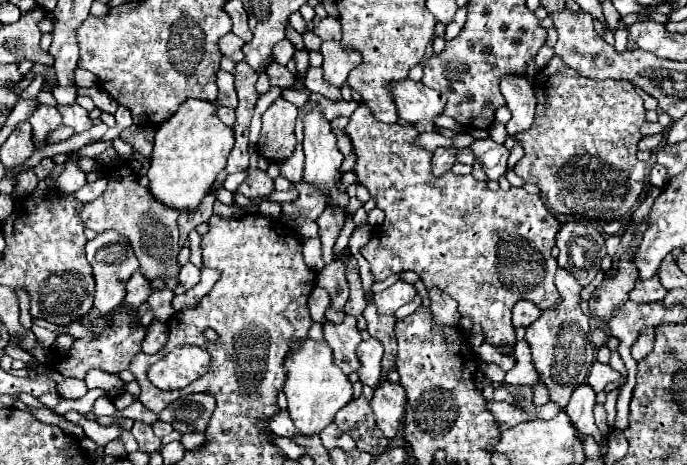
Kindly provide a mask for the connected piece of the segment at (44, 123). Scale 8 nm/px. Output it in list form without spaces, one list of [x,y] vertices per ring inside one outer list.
[[[39,104],[37,110],[33,112],[33,116],[29,118],[29,122],[33,124],[33,140],[35,140],[35,146],[37,148],[43,148],[47,146],[45,144],[45,136],[61,126],[61,114],[57,112],[55,106],[49,106],[49,104]]]

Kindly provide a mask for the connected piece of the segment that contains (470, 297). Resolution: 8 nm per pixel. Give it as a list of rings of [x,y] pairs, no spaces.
[[[359,104],[351,114],[345,134],[351,138],[353,152],[357,156],[353,168],[357,184],[363,184],[375,200],[375,206],[385,212],[385,222],[373,230],[371,240],[361,248],[361,254],[371,264],[371,272],[377,282],[403,270],[419,274],[427,288],[439,286],[457,300],[459,314],[469,316],[473,324],[479,324],[485,332],[485,342],[491,346],[501,346],[503,342],[511,346],[515,344],[511,310],[517,302],[529,300],[539,306],[539,310],[549,310],[561,300],[553,284],[557,260],[551,256],[559,222],[537,194],[527,194],[523,188],[491,192],[485,182],[475,180],[471,174],[455,176],[453,172],[447,172],[435,178],[431,172],[431,152],[413,144],[417,130],[401,124],[383,124],[373,118],[365,104]]]

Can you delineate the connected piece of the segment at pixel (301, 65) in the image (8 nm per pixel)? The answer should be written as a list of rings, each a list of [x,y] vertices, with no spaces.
[[[295,50],[293,58],[296,64],[297,74],[296,76],[304,80],[307,69],[309,67],[309,51],[307,50]]]

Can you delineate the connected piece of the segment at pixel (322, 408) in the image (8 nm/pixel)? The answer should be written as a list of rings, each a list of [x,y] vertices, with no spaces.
[[[311,338],[291,340],[291,348],[291,354],[285,358],[287,380],[283,394],[287,398],[289,416],[297,430],[305,436],[313,436],[333,422],[337,410],[353,398],[353,390],[349,378],[335,366],[327,342],[313,342]]]

